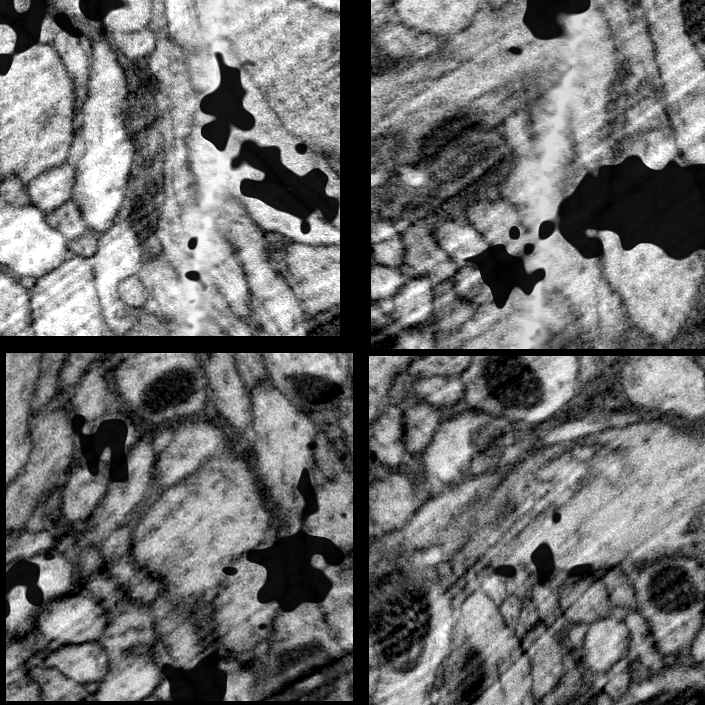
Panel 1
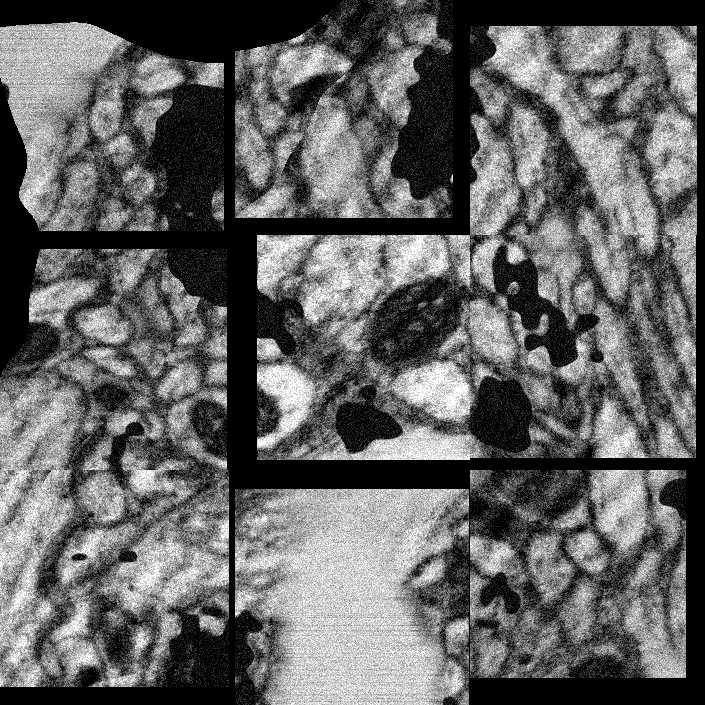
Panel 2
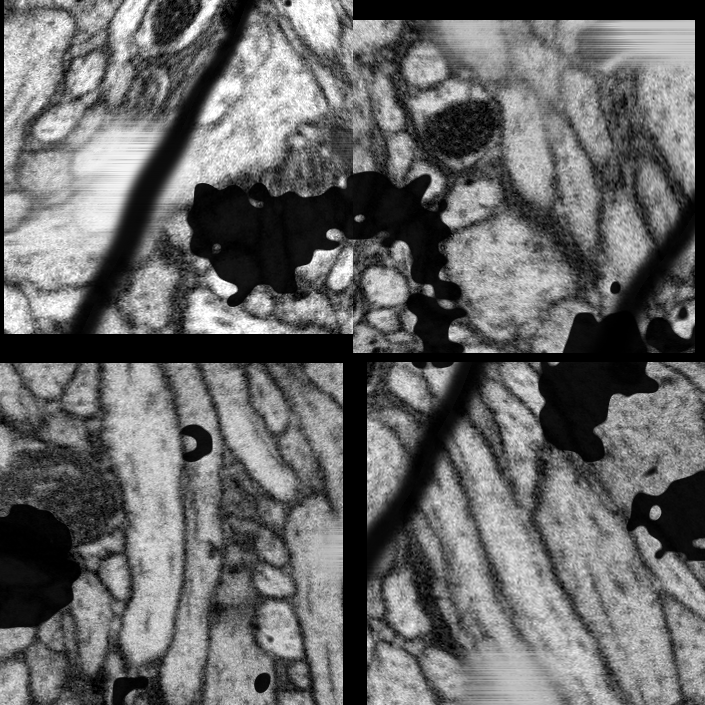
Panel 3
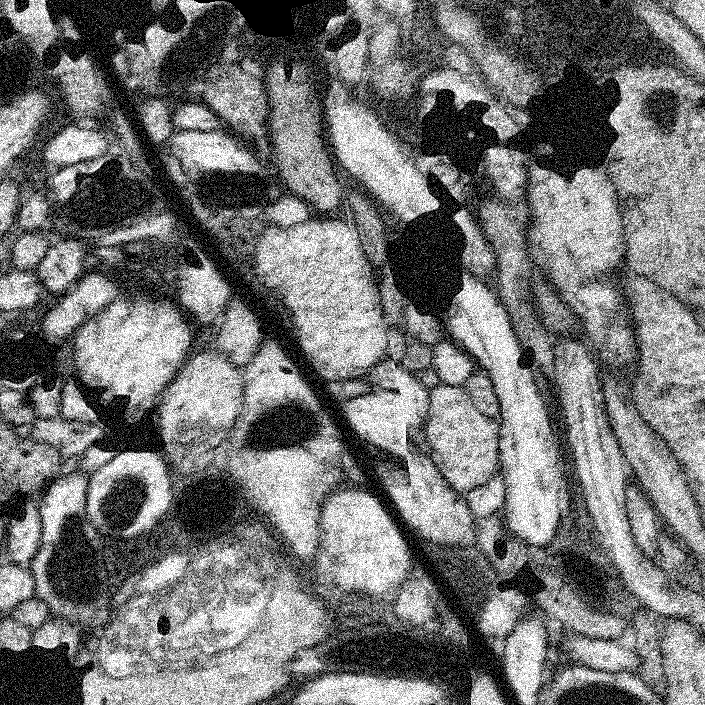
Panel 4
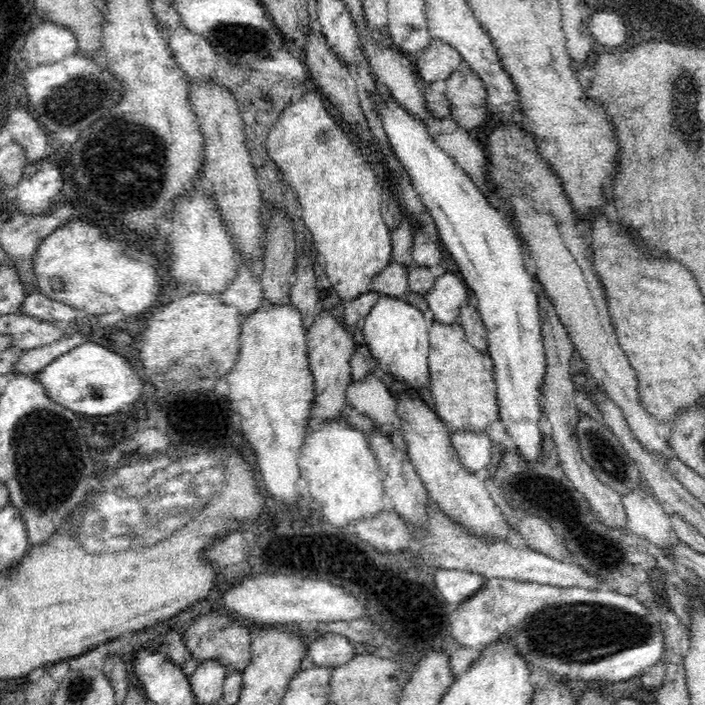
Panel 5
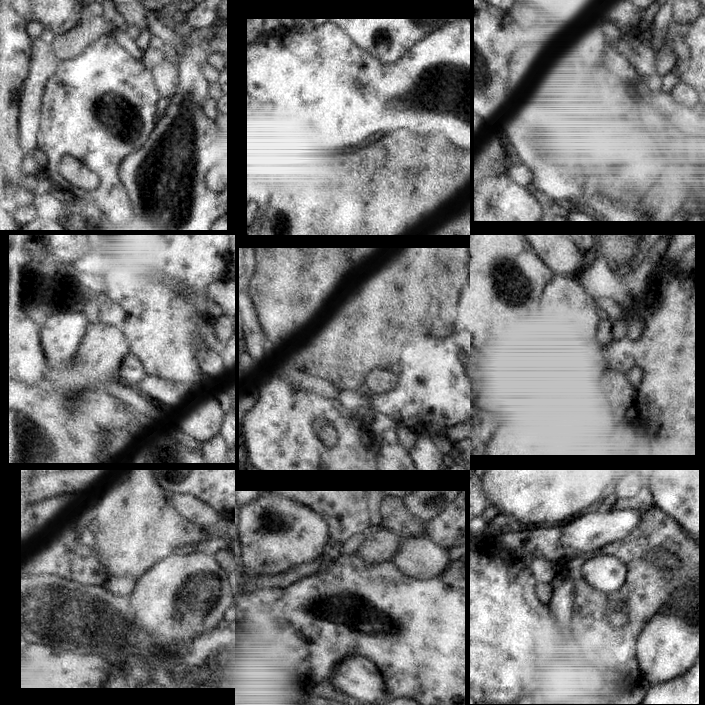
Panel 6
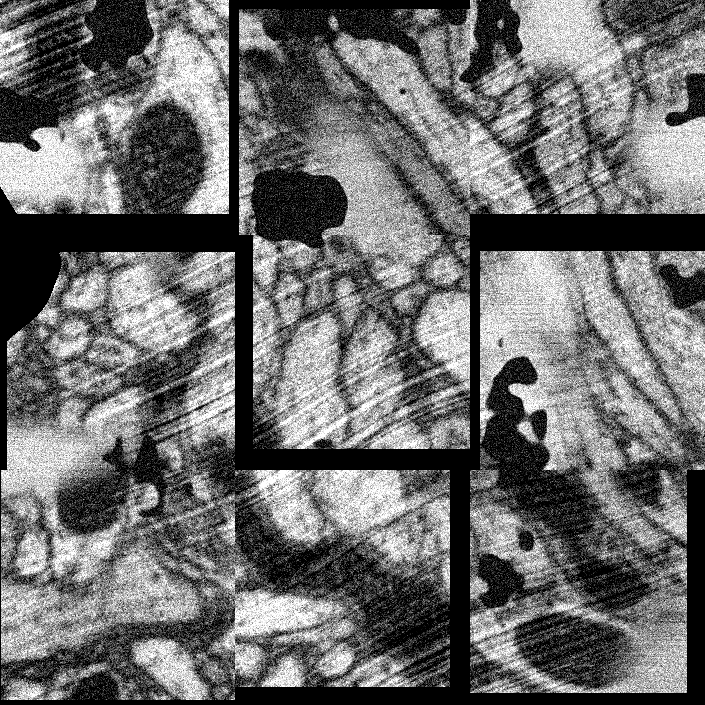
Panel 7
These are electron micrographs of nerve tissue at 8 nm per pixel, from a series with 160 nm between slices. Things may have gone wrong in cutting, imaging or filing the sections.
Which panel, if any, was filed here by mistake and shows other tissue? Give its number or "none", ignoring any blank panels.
6

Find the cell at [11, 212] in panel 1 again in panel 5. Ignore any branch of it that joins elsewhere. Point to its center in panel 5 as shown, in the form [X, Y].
[395, 333]

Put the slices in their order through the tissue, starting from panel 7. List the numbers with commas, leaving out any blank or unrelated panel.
7, 5, 4, 3, 2, 1

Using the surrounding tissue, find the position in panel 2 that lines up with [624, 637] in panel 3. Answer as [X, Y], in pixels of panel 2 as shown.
[689, 251]

